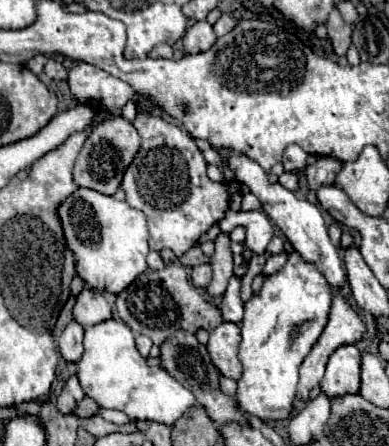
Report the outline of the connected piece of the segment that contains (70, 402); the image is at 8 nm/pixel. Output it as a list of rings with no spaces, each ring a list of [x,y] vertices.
[[[72,375],[72,377],[66,381],[62,393],[58,395],[58,399],[56,399],[56,407],[58,407],[60,413],[74,413],[78,401],[82,401],[84,397],[85,392],[82,391],[82,387],[80,387],[80,383],[78,383],[78,377]]]

